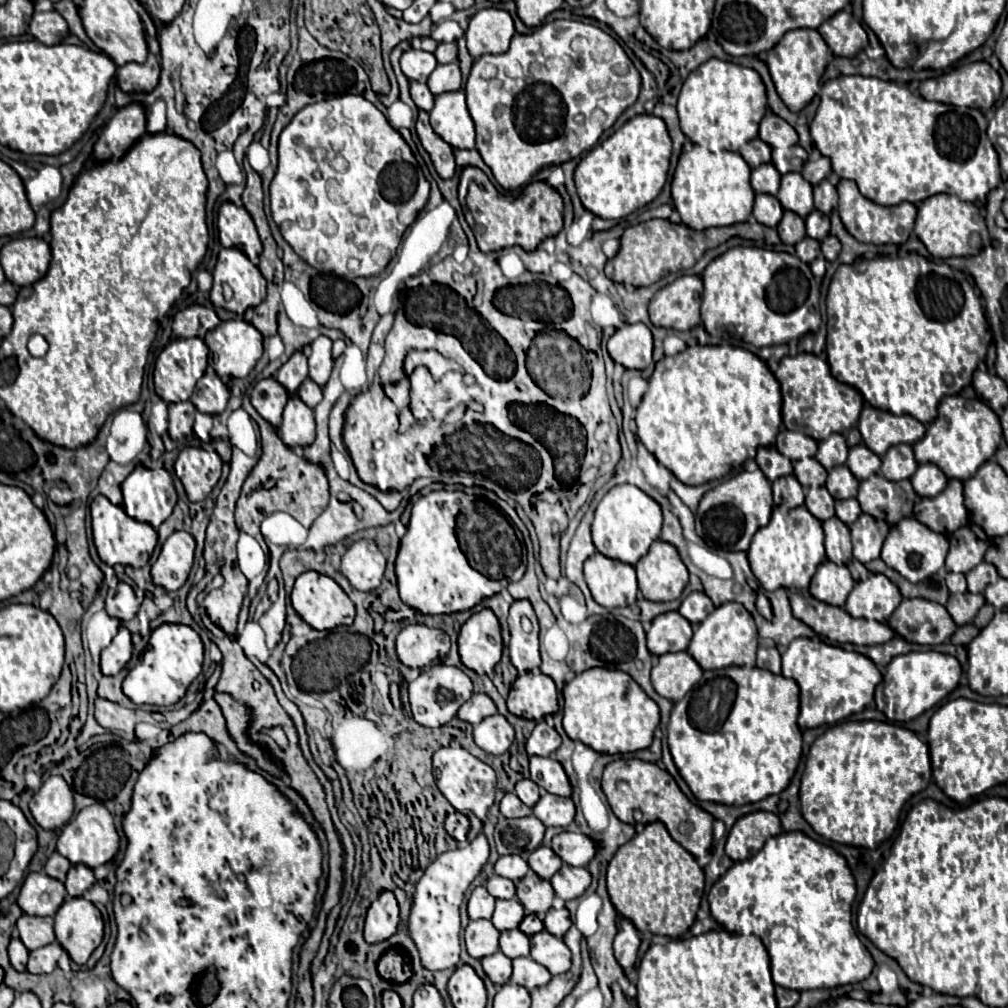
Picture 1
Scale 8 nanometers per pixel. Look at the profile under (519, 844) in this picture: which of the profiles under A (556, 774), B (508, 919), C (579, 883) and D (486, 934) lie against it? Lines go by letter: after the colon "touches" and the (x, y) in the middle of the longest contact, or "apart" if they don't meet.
A: apart
B: apart
C: apart
D: apart

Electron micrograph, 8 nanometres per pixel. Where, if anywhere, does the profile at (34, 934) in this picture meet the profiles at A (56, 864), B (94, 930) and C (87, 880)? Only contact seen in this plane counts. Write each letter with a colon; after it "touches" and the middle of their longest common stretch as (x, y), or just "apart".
A: apart
B: touches (53, 929)
C: apart

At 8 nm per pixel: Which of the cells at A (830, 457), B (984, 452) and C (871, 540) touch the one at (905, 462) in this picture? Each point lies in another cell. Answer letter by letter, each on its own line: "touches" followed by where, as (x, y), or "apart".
A: apart
B: touches (914, 454)
C: apart

